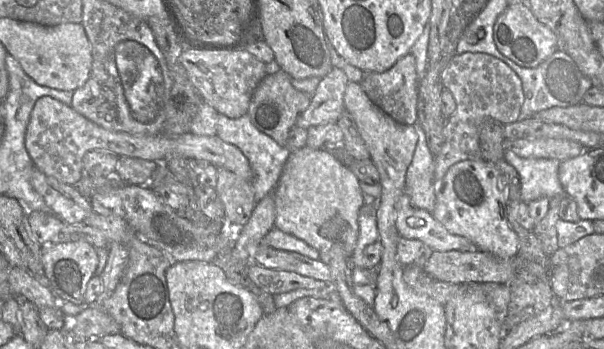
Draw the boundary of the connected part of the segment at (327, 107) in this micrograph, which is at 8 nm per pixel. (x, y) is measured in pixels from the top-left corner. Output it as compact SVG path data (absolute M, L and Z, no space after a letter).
M333 67L323 77L311 96L309 106L297 118L295 126L308 129L311 126L336 123L344 110L344 92L349 80L342 68Z

